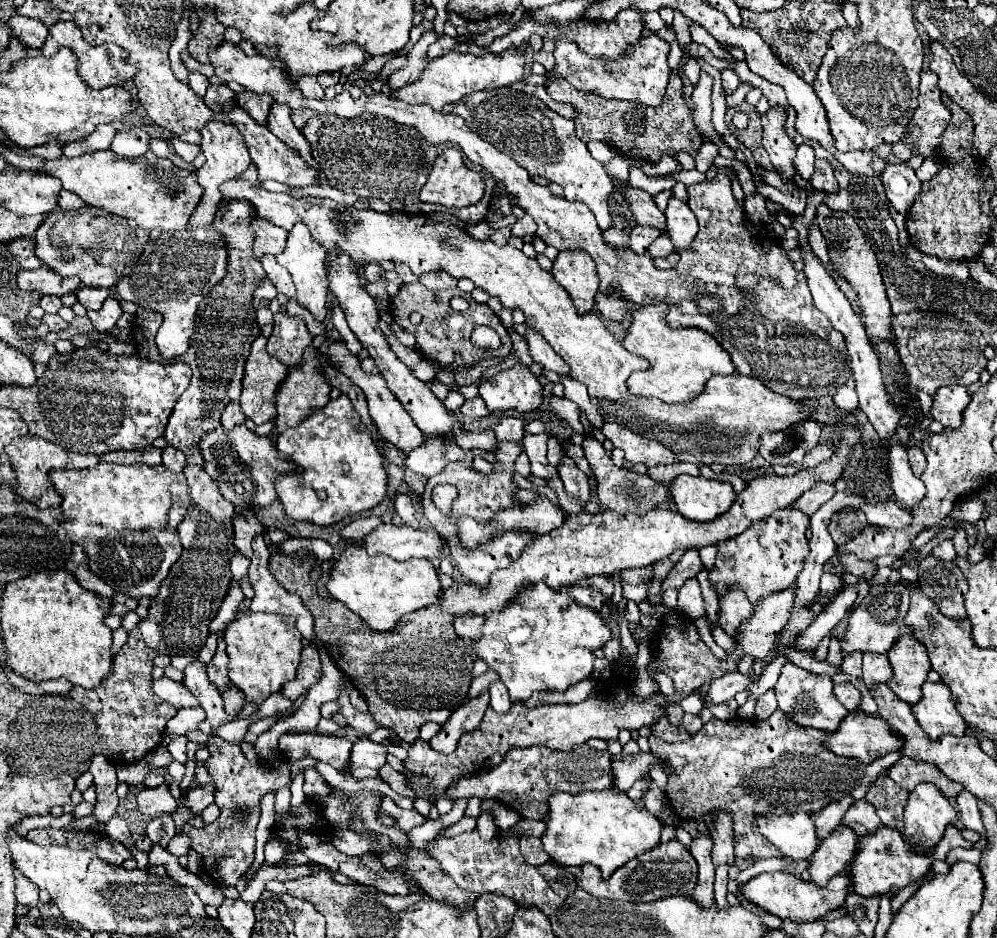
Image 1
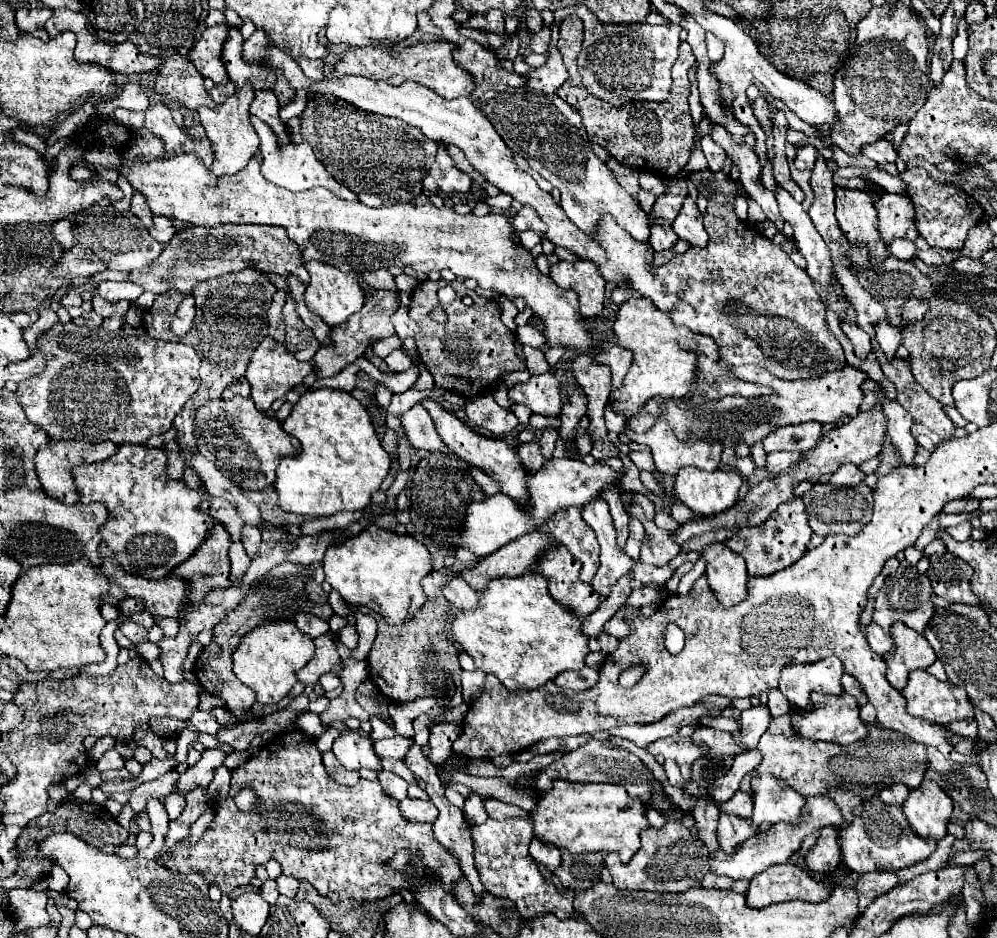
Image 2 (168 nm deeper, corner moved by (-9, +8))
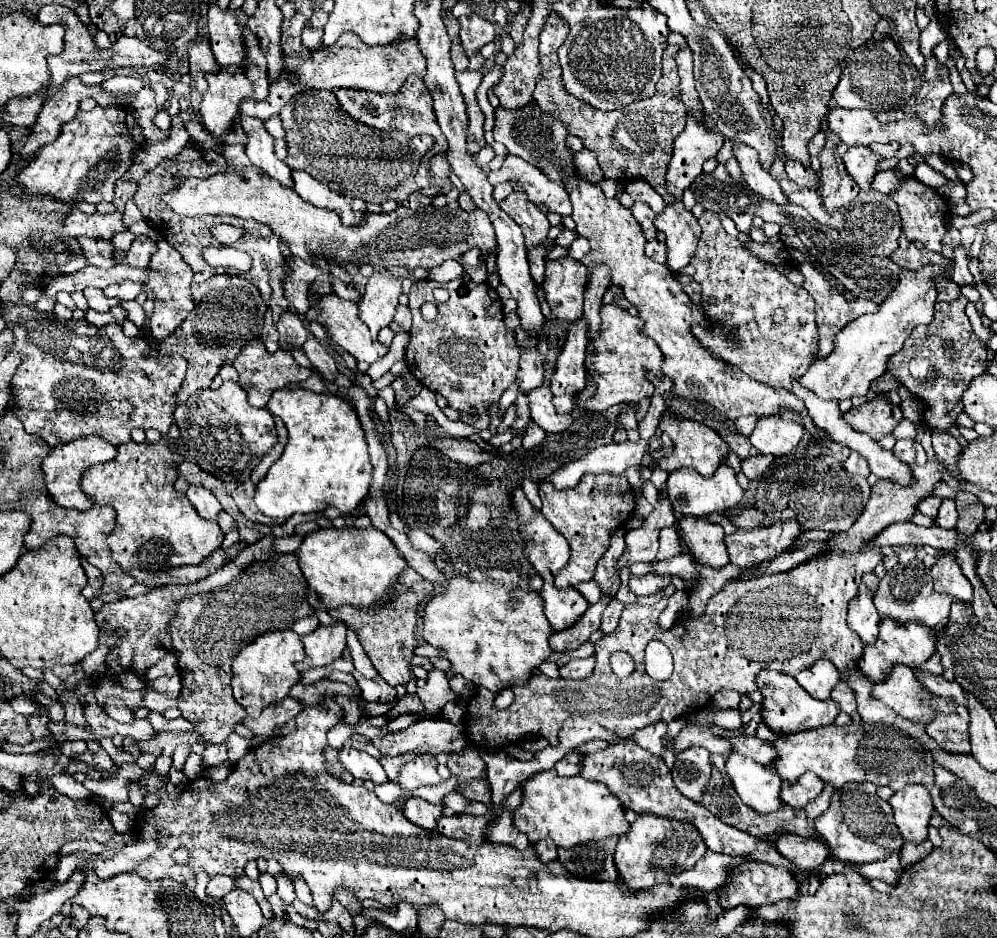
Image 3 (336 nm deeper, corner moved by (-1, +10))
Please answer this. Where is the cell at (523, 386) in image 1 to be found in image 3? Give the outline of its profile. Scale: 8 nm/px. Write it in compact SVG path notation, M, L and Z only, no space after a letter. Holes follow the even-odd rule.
M547 386L533 388L531 392L527 392L527 398L529 398L529 406L531 406L531 418L547 434L563 432L573 422L573 416L571 414L557 414L555 412L553 396L551 396L551 390Z

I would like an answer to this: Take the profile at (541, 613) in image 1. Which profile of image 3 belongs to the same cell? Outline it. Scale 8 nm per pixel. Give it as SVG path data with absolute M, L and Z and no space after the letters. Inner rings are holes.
M473 568L465 576L451 578L441 594L429 598L423 610L421 638L445 650L453 670L491 692L525 684L551 654L551 624L543 614L543 600L535 590L519 588L519 570Z

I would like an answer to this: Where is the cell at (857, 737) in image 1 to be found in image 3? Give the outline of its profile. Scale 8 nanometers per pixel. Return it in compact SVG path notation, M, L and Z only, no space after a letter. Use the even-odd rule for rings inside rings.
M761 672L757 684L761 684L761 694L763 694L761 716L765 724L777 734L795 734L819 726L829 726L835 722L839 714L839 704L835 700L813 698L803 686L797 684L793 676L785 676L779 672Z

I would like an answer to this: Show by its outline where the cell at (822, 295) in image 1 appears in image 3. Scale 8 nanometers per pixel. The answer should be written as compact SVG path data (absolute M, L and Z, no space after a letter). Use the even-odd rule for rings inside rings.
M733 140L733 142L735 142L735 158L737 158L739 164L741 164L741 172L743 172L743 176L745 176L747 186L749 186L753 192L761 194L761 196L763 196L765 200L769 200L769 202L775 202L775 204L779 204L779 206L787 204L789 198L783 194L783 190L781 190L779 184L773 180L773 176L769 174L769 170L765 170L765 168L761 166L761 162L759 162L759 158L757 158L757 152L755 152L751 146L747 146L747 144L739 142L739 140Z

